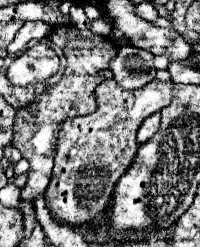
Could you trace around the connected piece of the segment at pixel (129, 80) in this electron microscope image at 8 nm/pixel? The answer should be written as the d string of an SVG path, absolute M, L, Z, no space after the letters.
M125 44L119 48L115 60L111 60L109 70L113 72L115 82L123 90L143 88L147 82L155 78L155 66L153 66L153 54L141 48L135 48L131 44Z

